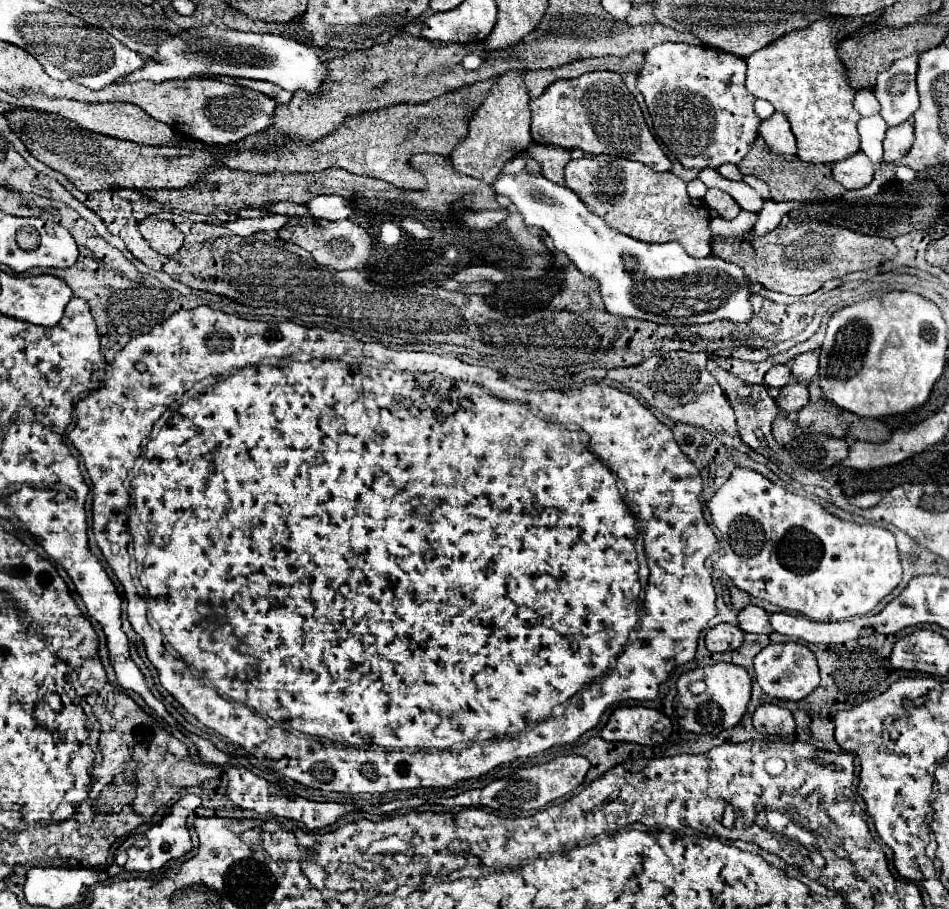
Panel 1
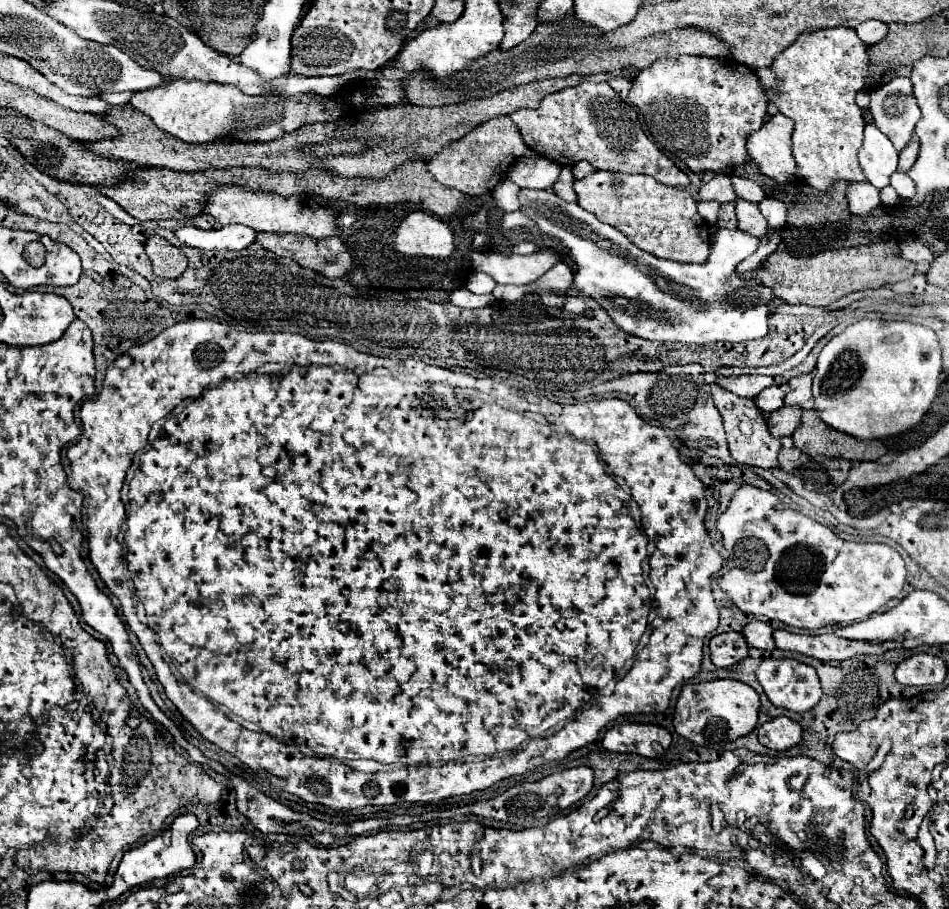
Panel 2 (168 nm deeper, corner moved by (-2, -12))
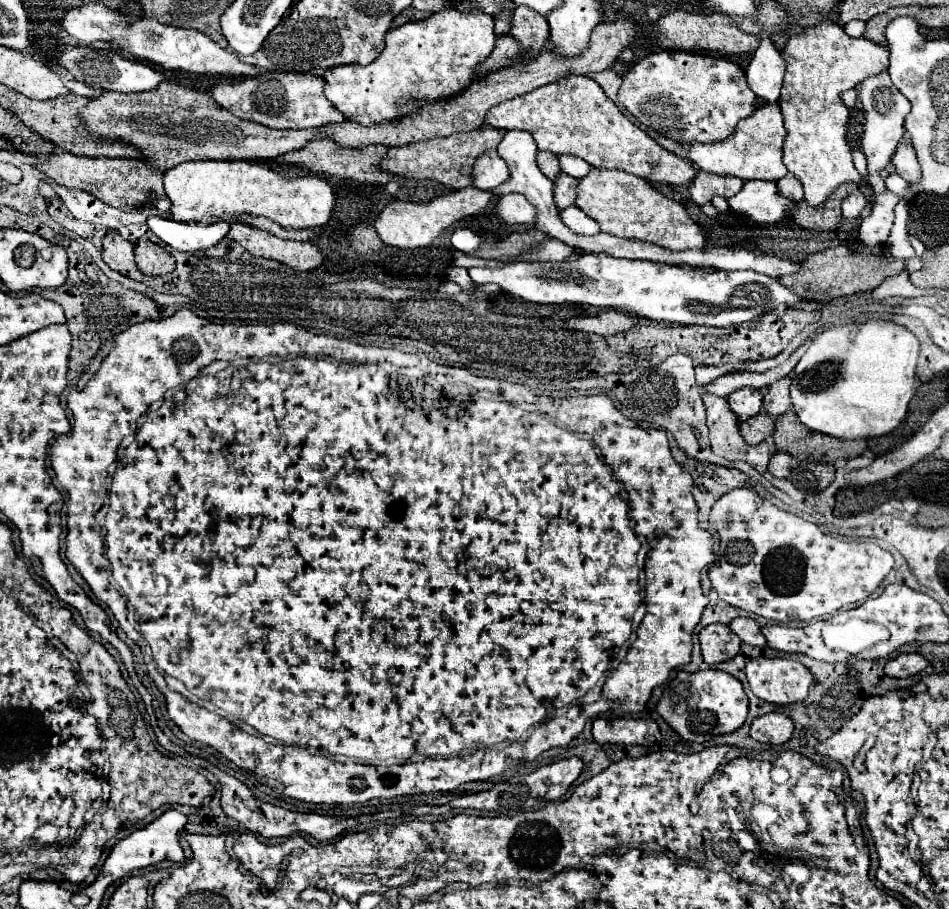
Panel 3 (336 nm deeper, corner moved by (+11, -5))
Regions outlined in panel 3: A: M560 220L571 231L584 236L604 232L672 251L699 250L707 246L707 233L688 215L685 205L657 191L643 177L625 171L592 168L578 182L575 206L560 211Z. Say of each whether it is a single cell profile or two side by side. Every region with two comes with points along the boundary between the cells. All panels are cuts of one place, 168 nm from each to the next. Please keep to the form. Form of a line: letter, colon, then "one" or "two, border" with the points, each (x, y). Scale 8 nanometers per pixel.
A: two, border (575, 206), (581, 208), (598, 225), (601, 231)

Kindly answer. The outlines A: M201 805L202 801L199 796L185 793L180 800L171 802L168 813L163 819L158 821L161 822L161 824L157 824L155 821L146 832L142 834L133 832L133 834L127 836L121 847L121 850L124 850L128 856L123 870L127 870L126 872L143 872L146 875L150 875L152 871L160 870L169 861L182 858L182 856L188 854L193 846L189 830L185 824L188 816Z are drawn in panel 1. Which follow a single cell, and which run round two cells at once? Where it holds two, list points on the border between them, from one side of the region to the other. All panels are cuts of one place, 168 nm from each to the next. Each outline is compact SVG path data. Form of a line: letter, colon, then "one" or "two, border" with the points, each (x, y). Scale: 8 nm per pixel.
A: one

